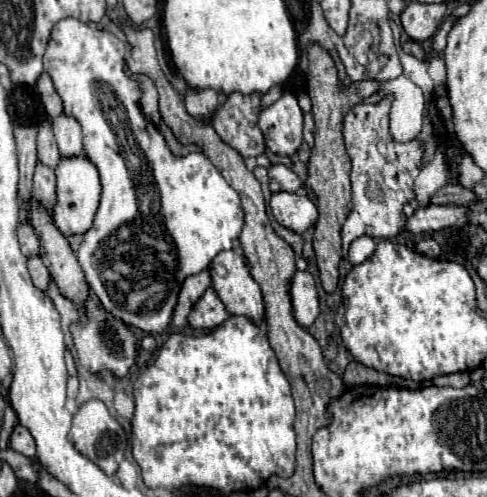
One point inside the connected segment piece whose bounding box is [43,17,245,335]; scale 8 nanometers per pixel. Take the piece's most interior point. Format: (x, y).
(162, 217)

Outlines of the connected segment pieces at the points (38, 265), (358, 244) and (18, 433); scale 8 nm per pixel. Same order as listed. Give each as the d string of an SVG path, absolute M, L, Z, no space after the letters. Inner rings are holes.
M39 255L27 257L27 267L29 267L29 275L31 275L35 287L41 289L41 291L45 291L47 285L49 285L49 281L51 281L51 277L49 277L49 271L47 271L47 267L43 265L41 257L39 257Z
M359 237L357 241L351 243L349 247L349 261L353 265L359 265L363 261L367 261L371 255L375 253L375 243L371 237Z
M17 425L11 433L11 441L9 441L9 447L25 457L33 457L33 461L37 461L37 449L35 449L35 441L31 437L31 433L23 427L23 425Z

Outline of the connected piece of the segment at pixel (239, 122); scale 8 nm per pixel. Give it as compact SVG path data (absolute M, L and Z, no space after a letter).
M231 93L211 117L219 137L245 159L265 153L265 139L257 125L261 97L261 93Z

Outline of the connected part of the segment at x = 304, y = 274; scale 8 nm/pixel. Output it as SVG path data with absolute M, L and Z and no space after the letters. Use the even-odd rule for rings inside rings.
M295 271L289 285L289 297L293 303L295 321L301 327L309 327L319 315L319 295L315 279L309 271Z

